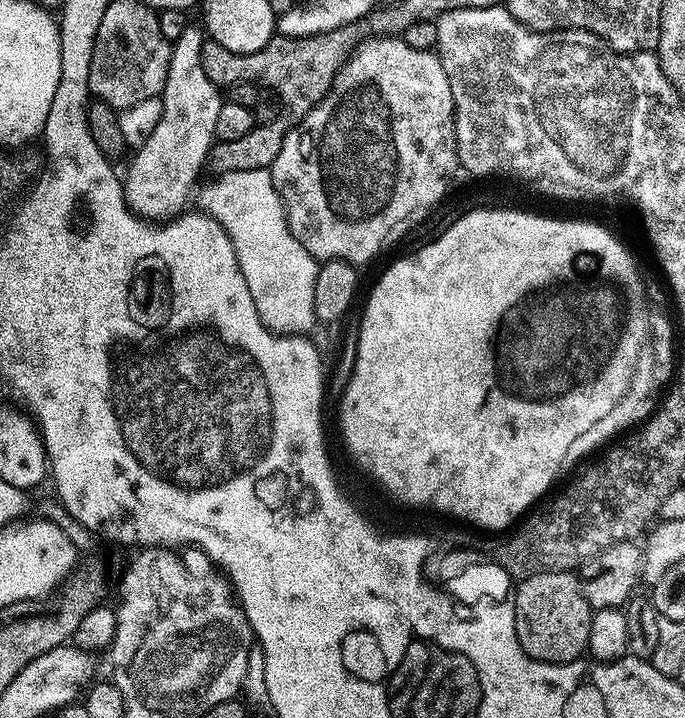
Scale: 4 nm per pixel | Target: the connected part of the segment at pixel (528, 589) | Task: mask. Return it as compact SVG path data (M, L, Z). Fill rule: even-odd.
M535 576L523 578L516 588L516 600L511 601L514 610L514 622L518 642L522 650L532 660L541 660L551 664L568 664L571 660L581 659L588 652L590 622L594 609L588 605L578 578L573 576Z

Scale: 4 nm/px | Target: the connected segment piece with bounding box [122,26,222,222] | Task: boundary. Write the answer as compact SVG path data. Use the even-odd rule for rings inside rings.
M189 26L171 45L169 72L165 86L158 99L160 117L150 138L141 148L135 149L128 177L123 177L124 201L138 216L153 222L162 222L183 211L192 192L192 183L205 167L208 153L214 147L218 110L222 103L222 92L217 84L206 78L202 70L202 46L206 36L199 27Z

